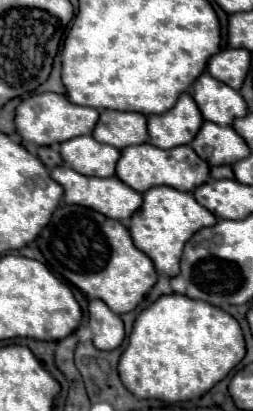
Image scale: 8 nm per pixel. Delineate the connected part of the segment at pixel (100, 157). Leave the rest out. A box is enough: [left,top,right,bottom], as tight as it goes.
[60,136,120,176]

